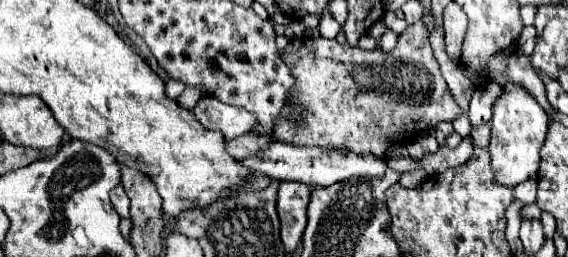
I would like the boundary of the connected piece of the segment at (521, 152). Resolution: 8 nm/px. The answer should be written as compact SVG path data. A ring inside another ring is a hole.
M506 81L502 85L502 93L498 95L492 109L492 137L490 137L490 155L492 155L492 173L498 185L516 187L538 173L540 165L540 147L546 139L546 111L538 105L538 101L518 83Z

